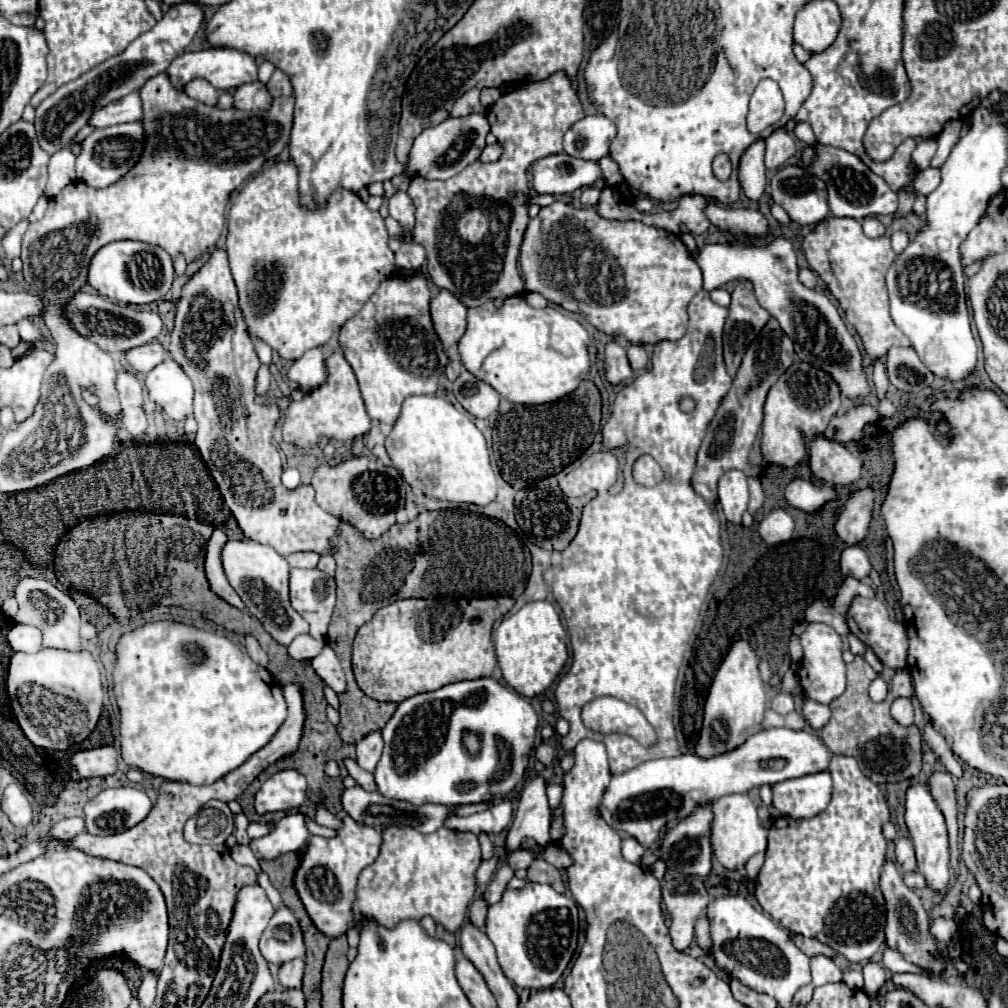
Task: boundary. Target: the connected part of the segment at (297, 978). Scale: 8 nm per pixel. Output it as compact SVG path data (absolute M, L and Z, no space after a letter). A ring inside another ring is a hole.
M293 959L291 963L283 963L281 969L279 969L279 981L283 983L283 987L287 987L287 989L301 987L303 969L305 969L303 959Z

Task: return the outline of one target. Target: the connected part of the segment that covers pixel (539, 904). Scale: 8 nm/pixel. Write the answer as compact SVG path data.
M527 883L523 889L507 889L499 903L489 905L485 933L495 945L499 965L507 979L519 987L547 989L567 969L579 933L577 903L557 893L551 885Z

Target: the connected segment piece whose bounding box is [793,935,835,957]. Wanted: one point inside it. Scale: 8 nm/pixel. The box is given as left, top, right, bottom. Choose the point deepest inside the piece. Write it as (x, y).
(811, 947)

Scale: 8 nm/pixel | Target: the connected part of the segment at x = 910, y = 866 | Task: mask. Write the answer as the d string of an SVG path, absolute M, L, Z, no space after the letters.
M899 839L897 841L897 865L901 869L901 873L911 873L917 871L917 863L915 863L915 851L913 851L913 843L911 839Z

